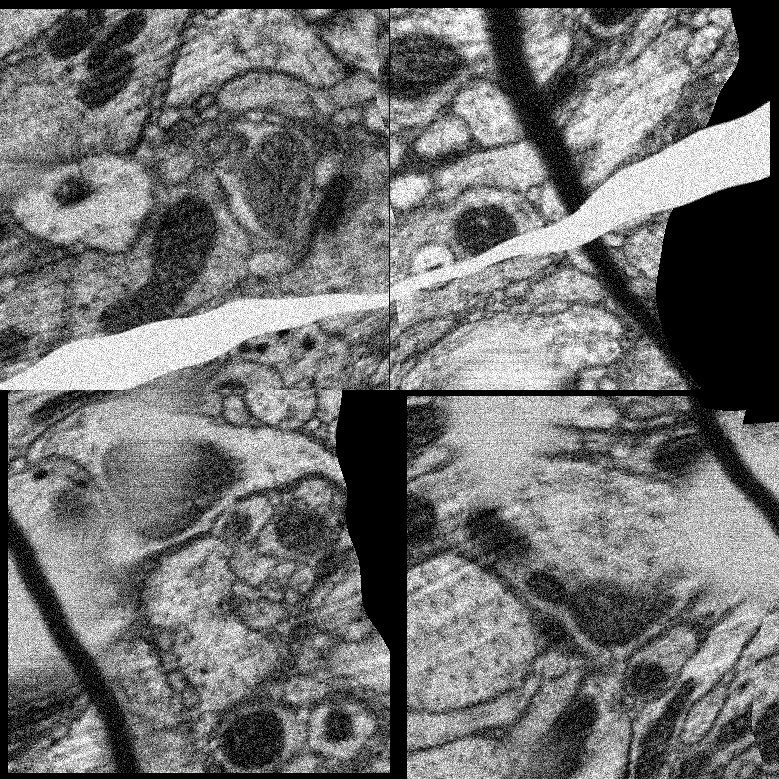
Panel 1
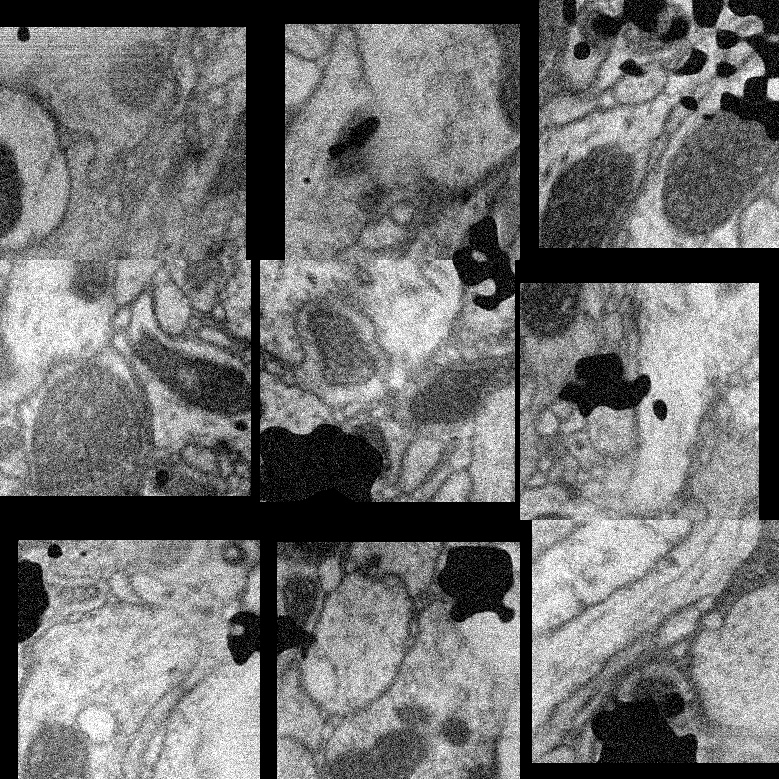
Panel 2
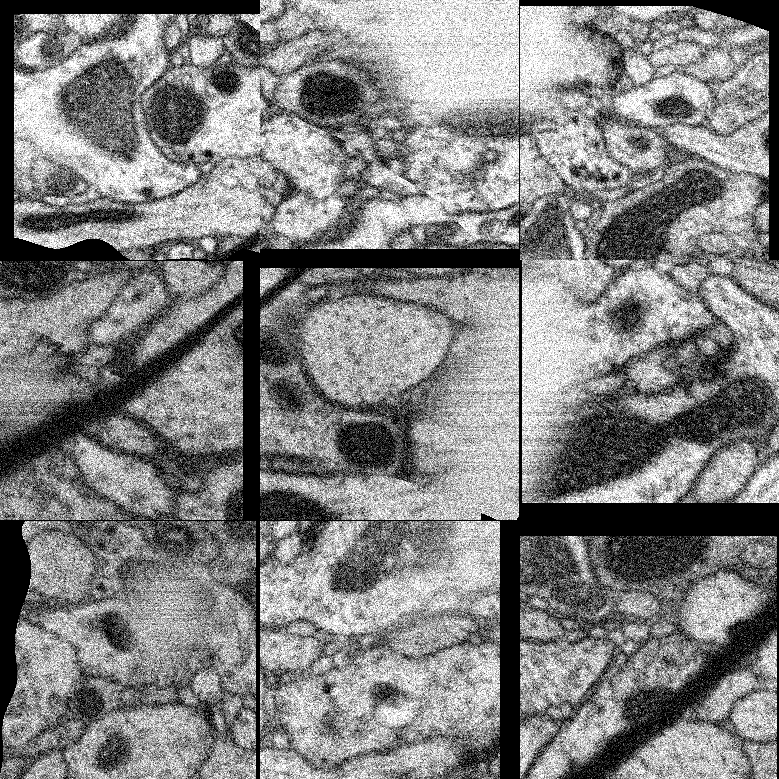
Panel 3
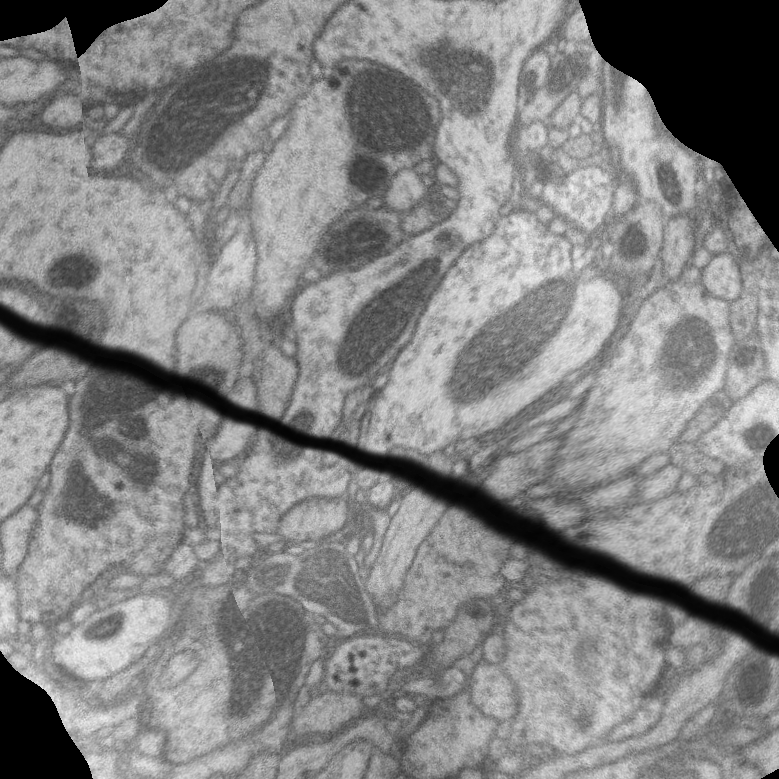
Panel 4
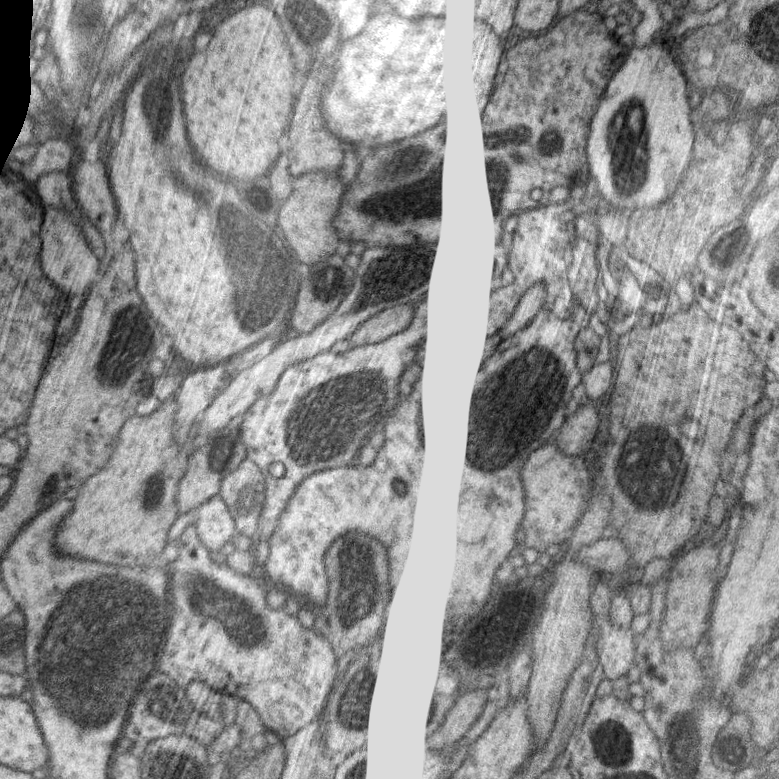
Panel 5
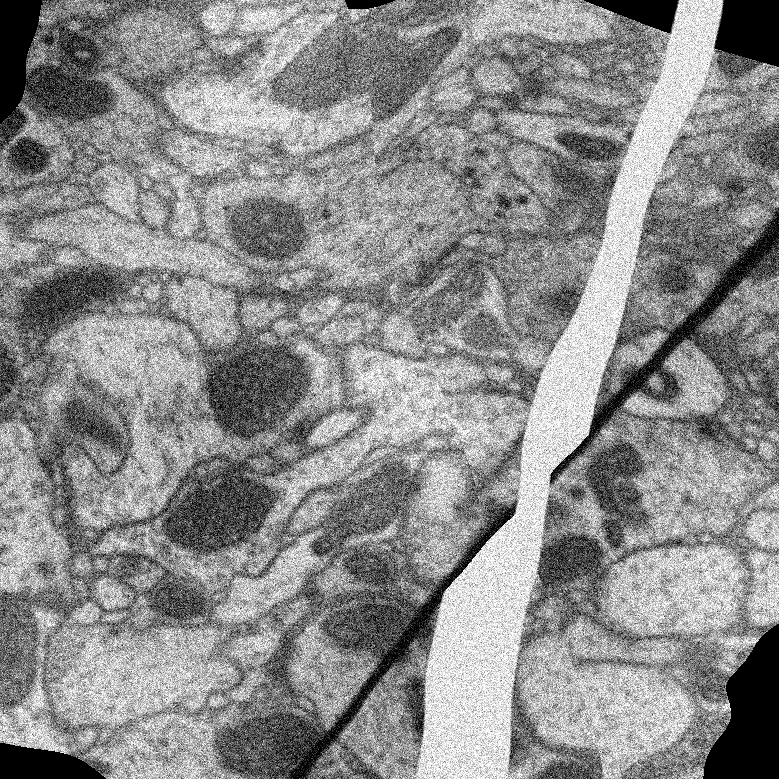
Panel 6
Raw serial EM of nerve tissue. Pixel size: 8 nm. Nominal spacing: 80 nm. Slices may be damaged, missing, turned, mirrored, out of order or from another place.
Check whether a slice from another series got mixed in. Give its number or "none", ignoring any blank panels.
none

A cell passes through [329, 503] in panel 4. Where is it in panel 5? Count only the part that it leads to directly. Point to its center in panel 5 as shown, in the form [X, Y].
[583, 276]

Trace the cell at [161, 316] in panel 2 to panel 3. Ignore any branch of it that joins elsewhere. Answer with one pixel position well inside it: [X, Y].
[203, 50]

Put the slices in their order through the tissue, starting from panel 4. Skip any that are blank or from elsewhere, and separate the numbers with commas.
4, 3, 1, 6, 5, 2

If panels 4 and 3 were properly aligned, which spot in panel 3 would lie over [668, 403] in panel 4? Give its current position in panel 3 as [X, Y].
[163, 729]

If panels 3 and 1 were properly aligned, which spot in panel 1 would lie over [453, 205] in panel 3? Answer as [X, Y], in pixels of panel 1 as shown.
[121, 656]

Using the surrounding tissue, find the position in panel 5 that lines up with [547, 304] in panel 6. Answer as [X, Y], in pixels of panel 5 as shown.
[654, 224]

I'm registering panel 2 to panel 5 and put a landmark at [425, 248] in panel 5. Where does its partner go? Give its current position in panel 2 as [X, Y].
[673, 4]

